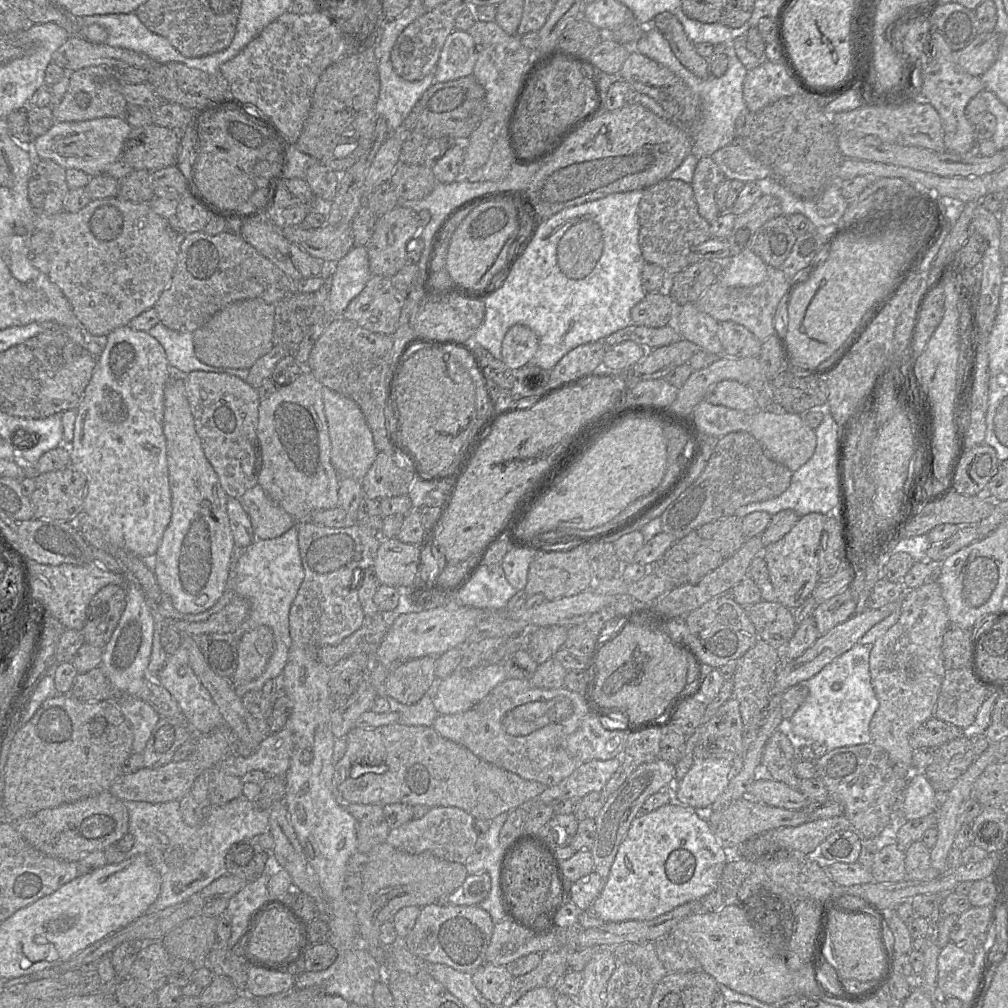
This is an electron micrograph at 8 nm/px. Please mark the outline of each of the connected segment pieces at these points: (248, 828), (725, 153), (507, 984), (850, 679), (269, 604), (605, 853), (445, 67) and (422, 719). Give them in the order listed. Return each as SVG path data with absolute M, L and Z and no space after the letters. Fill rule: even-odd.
M244 794L230 802L210 806L204 821L196 827L188 826L181 816L180 803L172 800L164 803L123 801L128 810L128 832L134 836L134 844L127 852L121 852L116 844L104 849L107 864L120 863L135 855L145 855L161 878L157 899L145 915L157 913L167 907L187 901L193 894L216 879L227 874L225 857L229 848L243 839L257 838L269 831L269 810L260 809ZM181 882L183 890L174 891L174 884Z
M736 143L718 149L710 157L728 180L746 183L771 177L771 171L767 166Z
M484 963L474 973L472 980L479 992L494 1005L502 1005L509 994L514 976L508 967Z
M856 644L806 681L808 695L792 717L786 721L786 729L798 742L819 742L827 748L827 752L839 747L871 742L870 722L879 707L869 670L872 647L873 644Z
M297 523L277 538L255 539L239 558L236 566L235 594L249 602L250 611L234 633L240 639L244 633L258 626L267 626L274 638L273 652L262 674L250 682L233 686L239 697L250 691L260 691L268 680L282 675L292 643L289 627L290 608L303 579L304 569L298 547Z
M661 758L644 762L630 774L623 784L611 793L595 817L595 840L591 848L594 871L607 879L618 848L625 838L632 821L642 812L646 799L663 788L671 788L675 781L675 765Z
M452 31L435 67L435 82L443 83L472 75L476 61L477 53L472 36L467 31Z
M428 691L422 698L412 705L405 705L392 697L385 697L390 705L390 711L399 714L399 721L408 726L428 726L431 727L438 713L433 705L433 699Z

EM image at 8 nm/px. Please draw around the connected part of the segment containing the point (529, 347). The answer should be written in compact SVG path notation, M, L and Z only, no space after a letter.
M513 325L502 341L502 361L511 370L526 365L538 349L538 337L529 327Z

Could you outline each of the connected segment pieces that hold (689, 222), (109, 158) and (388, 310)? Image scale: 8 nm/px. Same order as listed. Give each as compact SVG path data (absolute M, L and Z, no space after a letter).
M667 178L644 189L638 207L639 244L647 263L657 264L668 277L686 268L691 249L712 236L711 223L698 212L691 184L678 179Z
M100 117L85 121L55 122L43 135L34 138L31 151L36 159L50 159L64 169L82 170L89 176L105 173L106 169L121 158L124 142L132 127L121 117Z
M372 275L342 317L374 333L393 335L403 309L403 300L390 278Z

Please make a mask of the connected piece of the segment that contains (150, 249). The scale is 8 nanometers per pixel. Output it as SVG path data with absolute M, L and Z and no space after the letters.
M118 197L92 199L77 212L64 210L56 214L37 211L36 231L48 232L51 241L45 250L49 260L49 279L69 301L81 327L93 337L106 337L120 326L153 308L169 285L176 267L184 233L157 214L148 203L135 203Z

